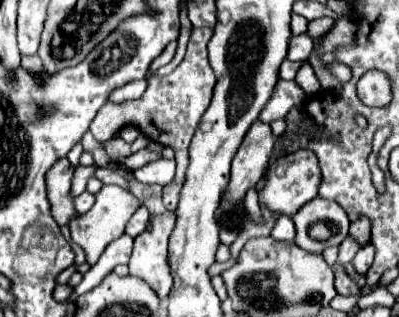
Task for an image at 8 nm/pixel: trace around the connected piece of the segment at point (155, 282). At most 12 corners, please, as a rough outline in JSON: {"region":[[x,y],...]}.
{"region":[[175,212],[151,216],[135,238],[129,274],[165,300],[171,290],[167,242]]}

